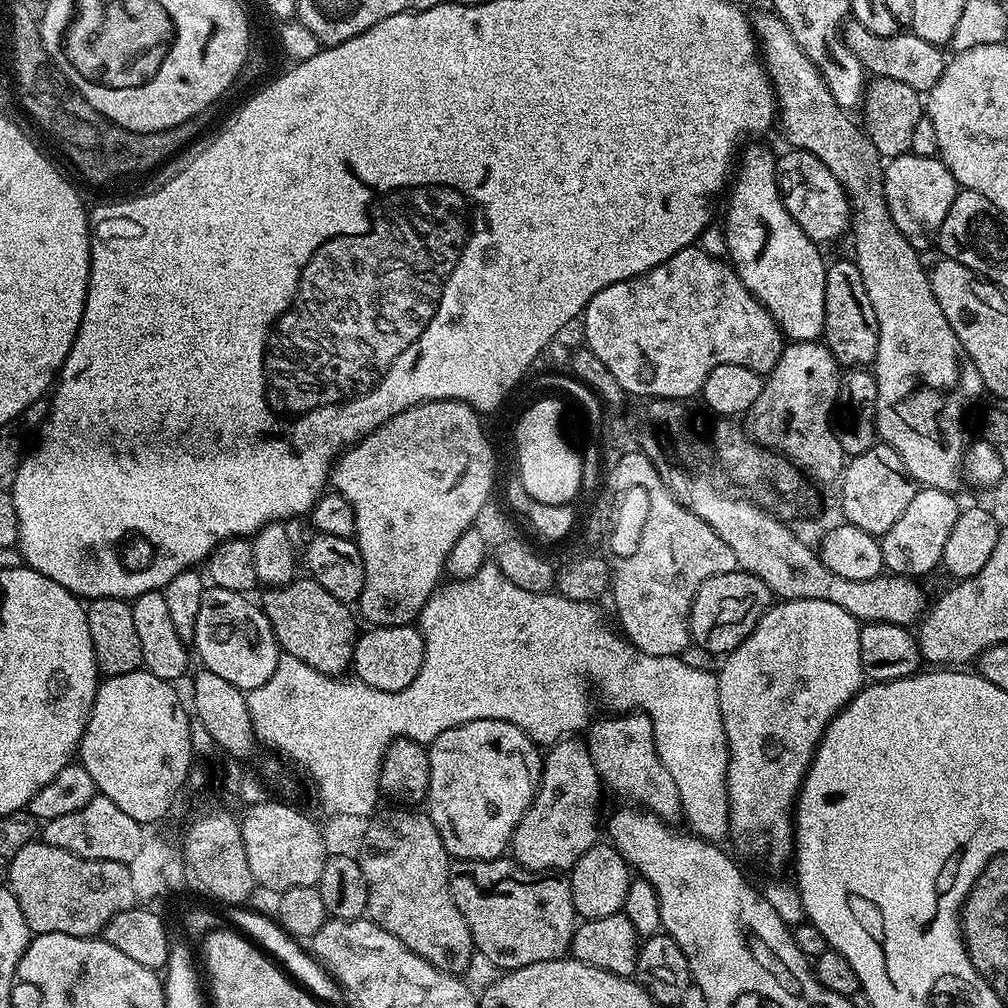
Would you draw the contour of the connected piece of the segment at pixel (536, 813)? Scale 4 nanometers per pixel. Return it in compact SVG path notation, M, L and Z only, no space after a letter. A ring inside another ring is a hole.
M561 738L547 749L540 769L540 787L536 797L522 814L512 835L511 859L531 872L571 870L598 843L596 803L600 800L602 781L590 758L587 743L580 738Z

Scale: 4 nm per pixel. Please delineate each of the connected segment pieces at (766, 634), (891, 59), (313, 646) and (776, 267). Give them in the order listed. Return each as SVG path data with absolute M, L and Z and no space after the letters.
M780 600L773 603L764 617L754 626L754 630L739 644L733 652L723 657L718 668L716 689L720 695L722 726L725 727L725 738L728 743L728 769L726 770L725 786L728 788L728 831L731 839L738 843L765 852L772 864L780 864L791 857L794 852L794 805L800 795L800 787L804 784L804 776L816 753L828 723L848 705L861 688L865 687L866 677L862 670L862 658L858 654L858 638L860 637L861 621L855 620L842 606L834 606L834 602L821 600Z
M849 19L842 29L846 46L858 62L862 62L865 73L873 77L894 78L894 82L906 82L915 92L927 94L930 89L942 78L946 56L943 56L941 45L926 42L926 38L918 38L910 30L897 30L892 36L870 34L866 26L858 21Z
M294 578L281 588L265 587L258 599L259 607L270 622L277 644L287 655L298 658L298 662L306 662L306 666L314 666L314 670L330 678L339 677L343 673L340 671L352 663L358 637L357 617L354 612L352 617L348 609L351 607L334 598L326 586L311 578L300 579Z
M752 142L748 149L743 149L742 155L738 160L738 167L734 172L734 179L731 181L730 187L727 189L726 197L728 196L728 213L722 219L722 227L726 238L726 246L728 247L727 259L730 261L733 268L736 269L738 278L746 286L746 290L750 290L750 294L754 294L754 298L758 298L758 302L769 314L774 318L774 322L784 333L789 341L797 340L815 340L819 341L824 335L824 307L826 306L826 260L820 257L821 249L815 244L809 236L804 233L802 226L798 226L798 222L794 222L794 218L790 218L790 214L786 210L786 206L780 197L780 191L776 185L776 156L773 153L768 153L762 145L756 144L760 142Z

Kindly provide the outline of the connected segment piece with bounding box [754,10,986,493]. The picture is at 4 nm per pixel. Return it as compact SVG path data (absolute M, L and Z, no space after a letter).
M767 11L754 16L754 31L758 51L764 61L764 70L772 82L772 91L776 93L778 128L780 124L792 148L814 154L814 158L818 158L818 162L822 162L822 166L826 166L826 170L830 170L830 174L838 178L842 190L848 195L848 203L852 206L850 237L856 243L854 259L862 274L862 283L866 286L870 306L874 306L874 318L878 318L878 350L874 361L877 437L898 450L898 458L906 462L906 470L917 485L955 493L960 480L962 484L964 453L970 443L968 424L964 419L975 406L976 399L986 392L982 374L978 374L974 362L962 354L958 338L950 322L946 322L942 306L938 306L934 298L926 264L924 268L920 261L921 253L905 238L902 230L898 230L894 218L890 218L890 210L884 198L885 165L880 151L868 137L867 131L857 121L856 125L848 117L851 115L846 109L834 102L834 94L830 94L822 74L816 69L814 62L806 58L802 46L798 46L786 22L782 22L775 11Z

